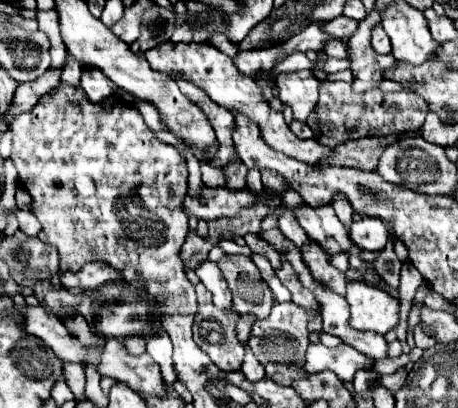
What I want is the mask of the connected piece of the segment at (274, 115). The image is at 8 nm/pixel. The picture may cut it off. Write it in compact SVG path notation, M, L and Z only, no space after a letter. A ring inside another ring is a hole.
M164 41L152 49L148 49L144 53L146 61L158 69L158 71L164 71L164 73L170 73L174 77L182 77L190 83L194 83L196 87L200 87L202 91L208 93L208 97L226 107L226 109L236 109L240 113L244 113L246 117L250 117L252 121L258 121L260 129L262 129L262 135L266 137L266 143L270 147L274 147L276 151L284 153L284 155L290 155L306 165L316 165L322 155L330 155L332 149L330 147L324 147L320 145L316 139L298 139L290 127L284 123L284 117L280 111L274 111L270 107L270 101L262 95L258 83L250 77L244 77L242 73L238 73L238 67L234 65L234 61L220 53L216 47L212 45L196 45L196 43L190 43L190 45L184 45L184 43L170 43L170 41Z

